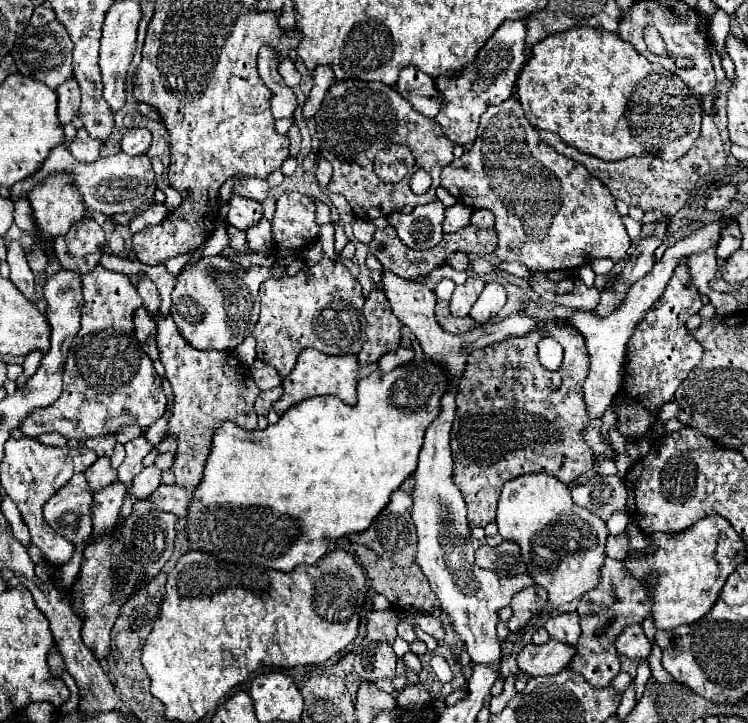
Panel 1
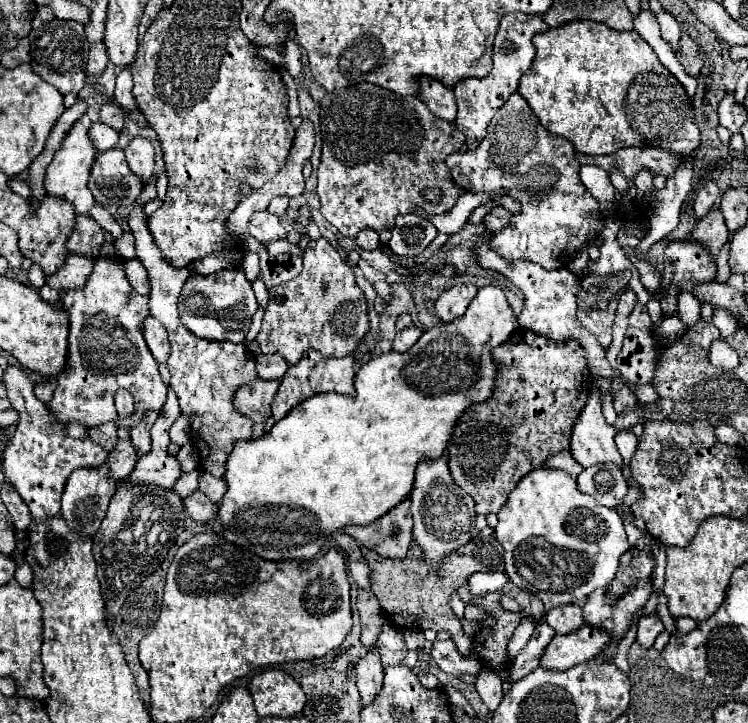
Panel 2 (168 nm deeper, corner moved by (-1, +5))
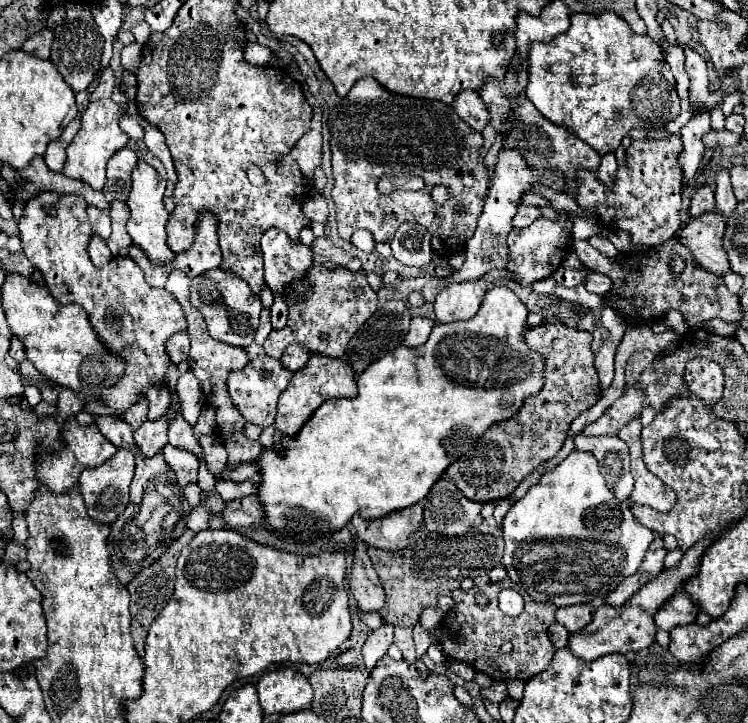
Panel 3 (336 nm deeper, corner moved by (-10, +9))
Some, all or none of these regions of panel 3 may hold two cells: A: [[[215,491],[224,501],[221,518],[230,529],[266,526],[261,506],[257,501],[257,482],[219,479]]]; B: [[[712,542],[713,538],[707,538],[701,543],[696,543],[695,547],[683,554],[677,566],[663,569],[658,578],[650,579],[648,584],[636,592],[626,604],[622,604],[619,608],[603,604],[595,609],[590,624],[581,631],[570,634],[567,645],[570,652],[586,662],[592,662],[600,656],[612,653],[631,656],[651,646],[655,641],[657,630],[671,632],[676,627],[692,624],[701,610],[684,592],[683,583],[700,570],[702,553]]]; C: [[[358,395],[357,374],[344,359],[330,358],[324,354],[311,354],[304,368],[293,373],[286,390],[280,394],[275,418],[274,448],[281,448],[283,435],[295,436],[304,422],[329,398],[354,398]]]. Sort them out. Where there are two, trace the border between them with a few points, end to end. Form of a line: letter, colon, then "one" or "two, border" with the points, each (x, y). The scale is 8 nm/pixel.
A: two, border (256, 495), (250, 493), (224, 501)
B: two, border (682, 589), (680, 588), (675, 591), (652, 614), (652, 621), (657, 629)
C: one

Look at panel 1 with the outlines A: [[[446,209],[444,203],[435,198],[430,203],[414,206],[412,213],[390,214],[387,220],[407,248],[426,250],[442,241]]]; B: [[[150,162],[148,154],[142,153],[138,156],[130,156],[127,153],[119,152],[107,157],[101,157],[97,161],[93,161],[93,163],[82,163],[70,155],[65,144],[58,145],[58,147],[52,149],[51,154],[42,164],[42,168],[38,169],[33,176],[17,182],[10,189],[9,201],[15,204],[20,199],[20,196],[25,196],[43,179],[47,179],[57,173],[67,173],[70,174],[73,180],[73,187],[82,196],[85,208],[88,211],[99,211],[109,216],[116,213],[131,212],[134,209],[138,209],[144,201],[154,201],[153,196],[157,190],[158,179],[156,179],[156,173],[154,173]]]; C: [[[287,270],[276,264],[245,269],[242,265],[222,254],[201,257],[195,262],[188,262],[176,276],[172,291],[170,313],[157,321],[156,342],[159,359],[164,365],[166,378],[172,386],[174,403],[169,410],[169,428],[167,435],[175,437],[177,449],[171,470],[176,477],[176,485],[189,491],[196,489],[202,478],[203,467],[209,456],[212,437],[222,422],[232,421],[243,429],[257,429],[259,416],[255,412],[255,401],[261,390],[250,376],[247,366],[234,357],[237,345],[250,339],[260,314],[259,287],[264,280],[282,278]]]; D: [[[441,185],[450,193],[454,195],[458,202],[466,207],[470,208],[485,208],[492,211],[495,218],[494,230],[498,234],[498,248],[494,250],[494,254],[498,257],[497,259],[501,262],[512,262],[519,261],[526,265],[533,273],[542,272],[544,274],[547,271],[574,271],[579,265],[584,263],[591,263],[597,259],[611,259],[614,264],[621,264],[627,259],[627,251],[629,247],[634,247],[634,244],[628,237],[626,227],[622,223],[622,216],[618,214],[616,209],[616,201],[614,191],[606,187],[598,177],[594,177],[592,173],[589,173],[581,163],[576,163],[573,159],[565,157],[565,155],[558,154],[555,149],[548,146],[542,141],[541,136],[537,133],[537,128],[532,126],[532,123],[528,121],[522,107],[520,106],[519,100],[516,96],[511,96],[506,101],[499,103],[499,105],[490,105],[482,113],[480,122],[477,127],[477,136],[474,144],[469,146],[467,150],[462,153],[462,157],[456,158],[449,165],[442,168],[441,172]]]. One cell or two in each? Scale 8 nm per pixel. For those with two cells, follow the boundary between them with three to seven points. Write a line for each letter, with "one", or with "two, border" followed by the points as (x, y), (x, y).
A: one
B: one
C: two, border (170, 313), (179, 333), (194, 347), (232, 352)
D: one

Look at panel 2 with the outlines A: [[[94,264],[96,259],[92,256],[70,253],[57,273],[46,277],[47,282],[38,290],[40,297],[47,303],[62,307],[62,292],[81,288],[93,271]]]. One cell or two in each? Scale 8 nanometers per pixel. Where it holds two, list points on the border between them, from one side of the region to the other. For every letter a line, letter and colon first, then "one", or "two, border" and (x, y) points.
A: one

